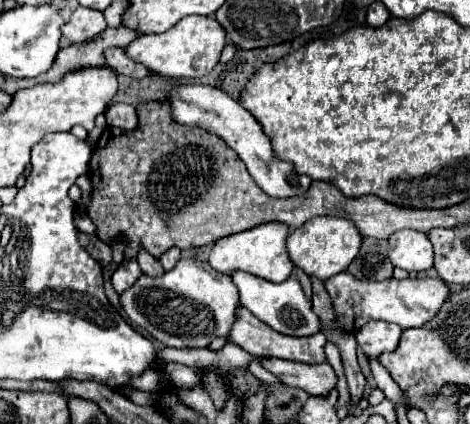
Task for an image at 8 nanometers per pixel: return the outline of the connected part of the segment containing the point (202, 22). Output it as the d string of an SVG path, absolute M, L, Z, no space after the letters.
M187 16L183 18L183 22L177 22L177 26L163 34L139 36L125 50L129 58L145 64L155 74L175 78L201 78L217 66L225 44L225 28L215 20L215 16Z

